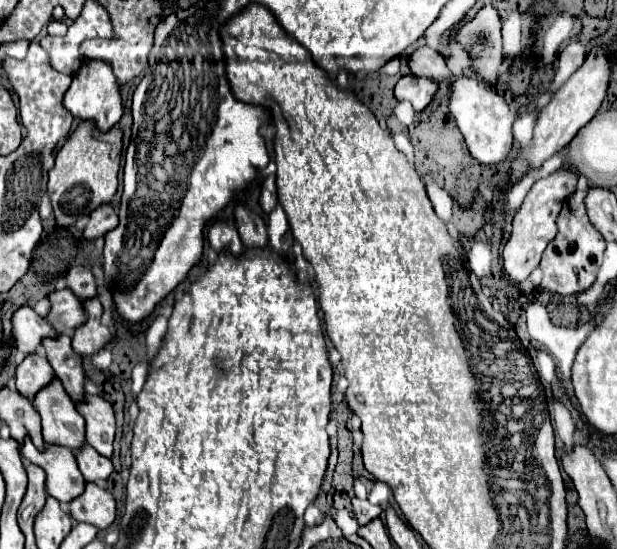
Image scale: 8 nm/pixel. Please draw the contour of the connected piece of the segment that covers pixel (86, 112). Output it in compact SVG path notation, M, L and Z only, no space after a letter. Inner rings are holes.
M84 59L82 67L74 73L72 85L64 95L64 107L82 121L96 121L96 127L100 131L110 131L122 117L122 97L120 97L120 85L114 77L110 61L104 59Z

